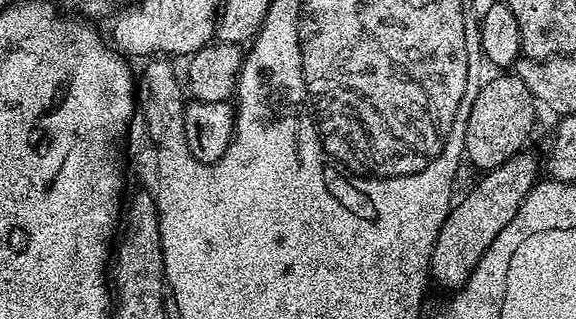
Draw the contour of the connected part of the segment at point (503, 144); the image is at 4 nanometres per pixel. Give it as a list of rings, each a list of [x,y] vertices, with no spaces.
[[[496,74],[492,81],[481,83],[478,98],[470,106],[470,118],[466,122],[464,155],[467,163],[480,168],[481,173],[490,171],[525,151],[528,135],[536,124],[536,99],[526,90],[526,82],[514,74]]]

